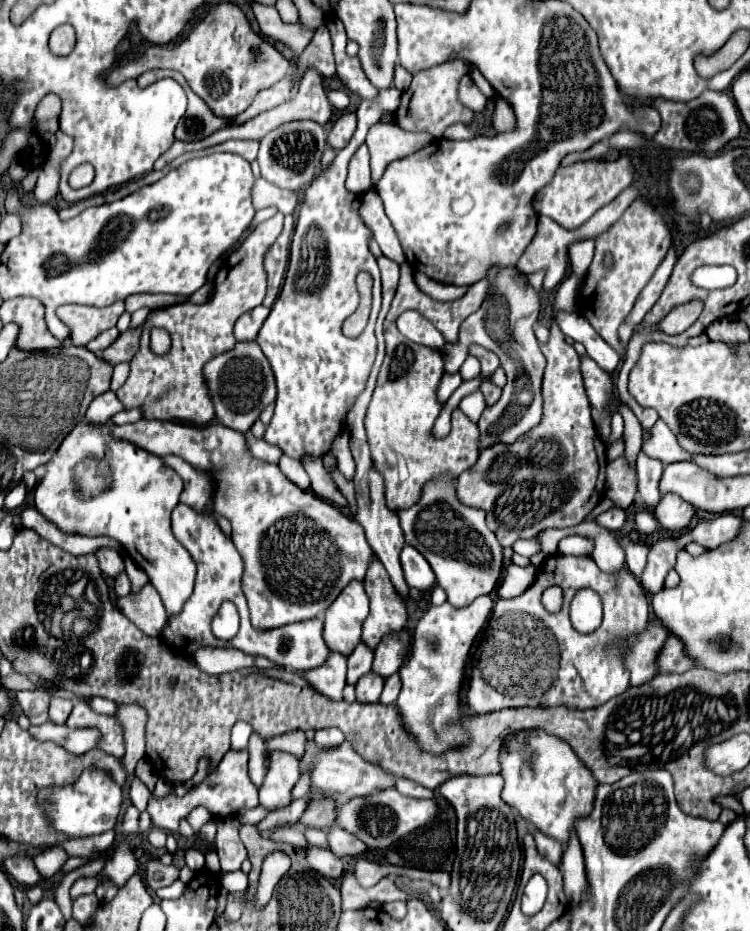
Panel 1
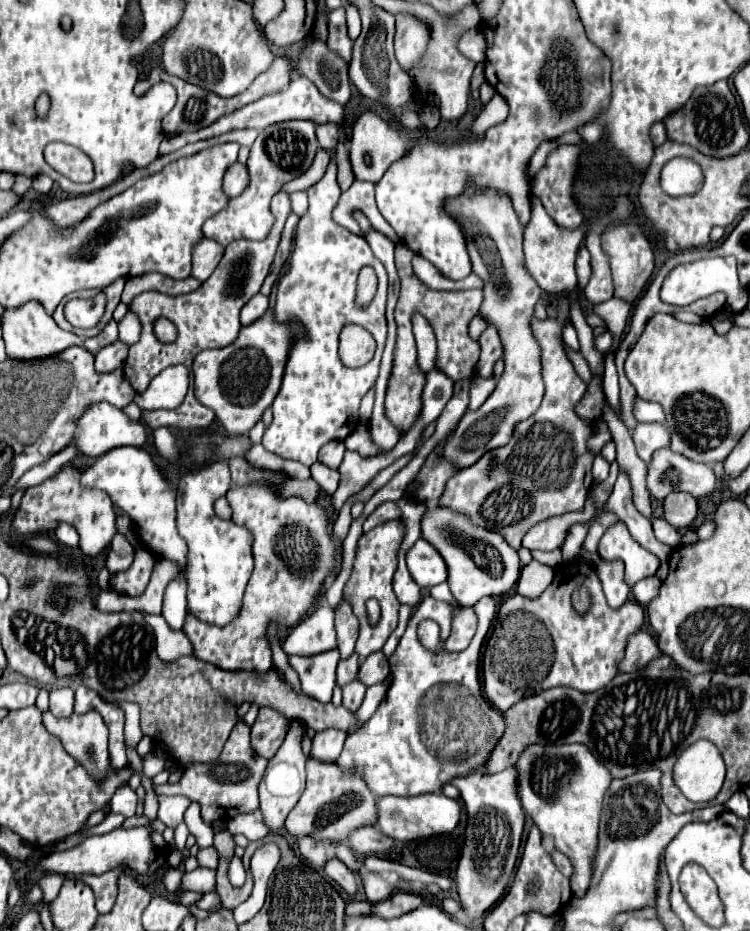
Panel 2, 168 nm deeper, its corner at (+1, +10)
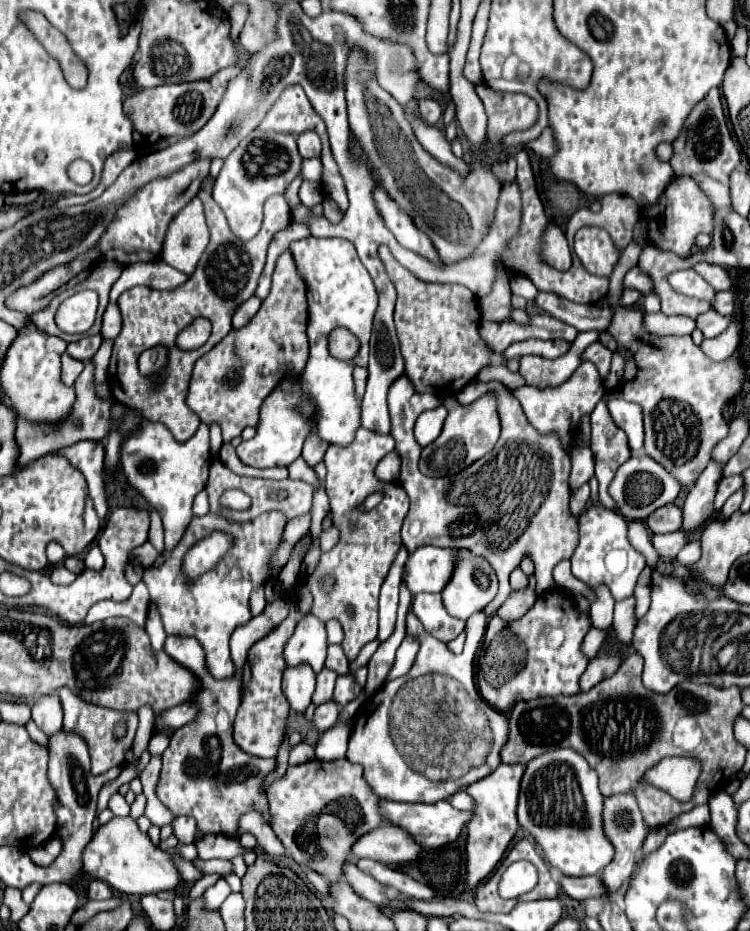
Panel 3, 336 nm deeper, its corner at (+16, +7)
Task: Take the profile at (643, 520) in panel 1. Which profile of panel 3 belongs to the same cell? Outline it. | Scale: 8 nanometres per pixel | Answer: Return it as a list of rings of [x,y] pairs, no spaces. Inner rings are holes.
[[[682,531],[666,533],[666,535],[652,535],[652,545],[662,559],[674,559],[686,543],[688,543],[688,537]]]

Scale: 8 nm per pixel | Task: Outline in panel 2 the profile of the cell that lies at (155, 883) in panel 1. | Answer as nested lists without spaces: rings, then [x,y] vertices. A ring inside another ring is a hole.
[[[173,866],[163,868],[163,884],[169,892],[177,890],[177,886],[181,884],[181,878],[183,878],[183,872],[179,868],[173,868]]]

